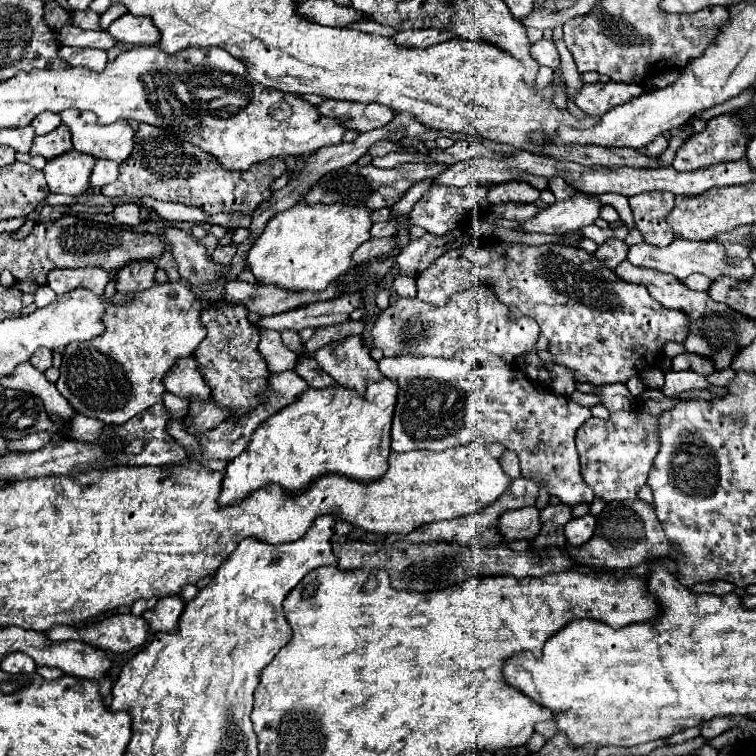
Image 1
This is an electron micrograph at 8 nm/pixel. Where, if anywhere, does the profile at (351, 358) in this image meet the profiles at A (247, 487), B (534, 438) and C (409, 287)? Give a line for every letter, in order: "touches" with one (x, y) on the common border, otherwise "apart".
A: touches (355, 389)
B: touches (380, 370)
C: apart

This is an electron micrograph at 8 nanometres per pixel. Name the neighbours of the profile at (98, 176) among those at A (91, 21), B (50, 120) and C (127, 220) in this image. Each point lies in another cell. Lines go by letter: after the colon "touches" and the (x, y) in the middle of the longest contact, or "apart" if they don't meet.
A: apart
B: apart
C: apart

